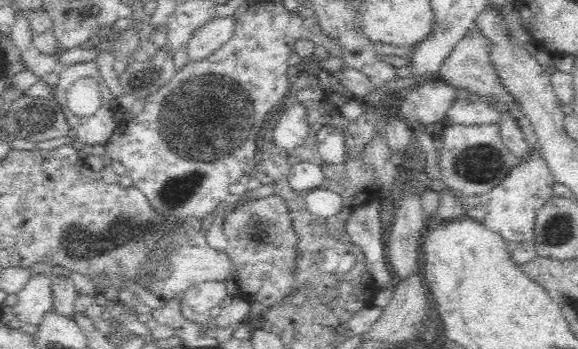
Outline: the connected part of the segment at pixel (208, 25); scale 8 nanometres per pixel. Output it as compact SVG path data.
M214 17L199 27L190 37L186 48L187 62L210 57L232 37L234 17Z

